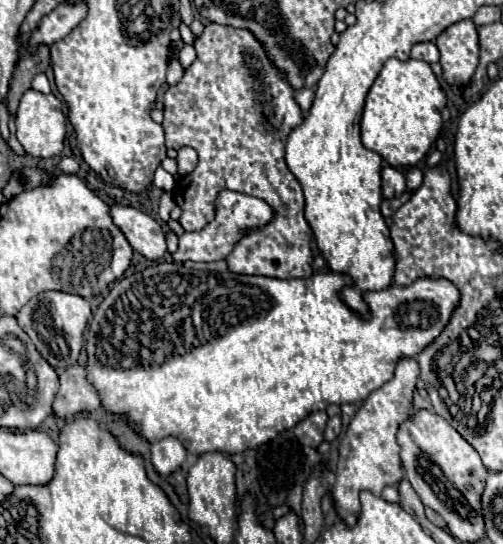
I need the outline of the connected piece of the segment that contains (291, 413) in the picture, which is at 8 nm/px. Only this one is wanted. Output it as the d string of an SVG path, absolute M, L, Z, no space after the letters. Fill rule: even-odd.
M163 261L153 267L147 267L141 273L133 273L129 277L121 277L113 283L109 295L103 299L99 309L93 315L93 321L87 331L85 339L85 371L89 377L89 383L97 389L101 397L101 405L105 411L113 415L125 415L133 429L147 439L149 443L159 441L163 437L177 437L183 447L193 455L213 453L219 451L223 455L243 453L249 447L259 447L271 439L277 437L277 433L283 433L291 427L295 427L301 419L305 419L309 413L323 411L325 405L337 403L361 403L365 397L373 391L385 385L395 371L395 363L401 357L415 357L425 349L447 325L451 319L453 309L459 303L459 289L449 283L447 279L417 279L409 287L397 287L391 285L383 291L371 291L365 293L365 301L371 309L371 319L363 319L357 313L353 313L339 297L339 291L343 285L351 285L351 279L341 273L315 273L309 279L271 279L271 277L251 277L251 275L237 275L231 271L225 273L211 273L211 271L197 271L197 269L185 269L181 263L175 261ZM203 285L203 293L197 295L197 291Z

